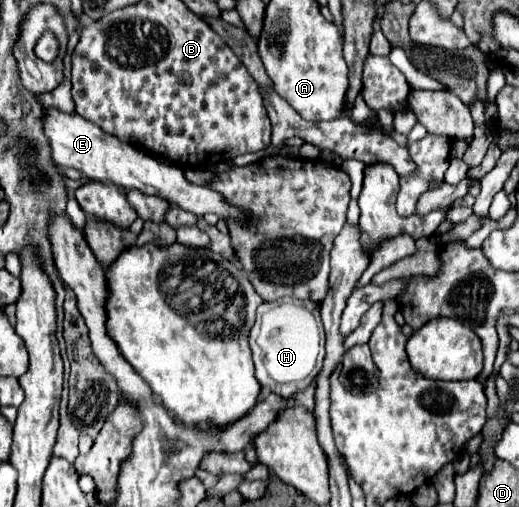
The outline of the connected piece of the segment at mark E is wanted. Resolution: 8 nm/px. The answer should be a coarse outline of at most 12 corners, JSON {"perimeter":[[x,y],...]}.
{"perimeter":[[46,108],[52,160],[90,180],[162,196],[186,212],[242,218],[76,112]]}

